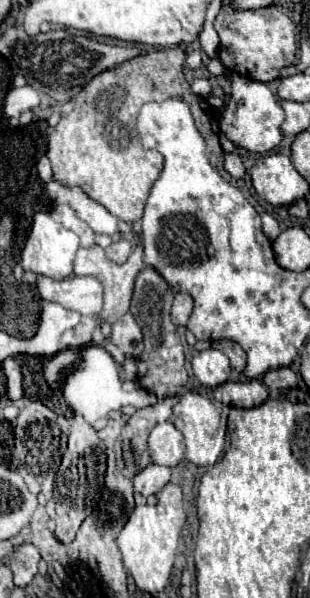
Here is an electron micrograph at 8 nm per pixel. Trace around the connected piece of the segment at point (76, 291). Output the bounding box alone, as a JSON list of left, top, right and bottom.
[36,277,102,315]

